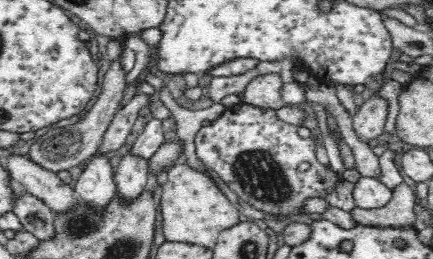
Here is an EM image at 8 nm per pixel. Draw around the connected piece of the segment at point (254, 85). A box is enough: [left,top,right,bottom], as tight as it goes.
[243,73,286,111]

